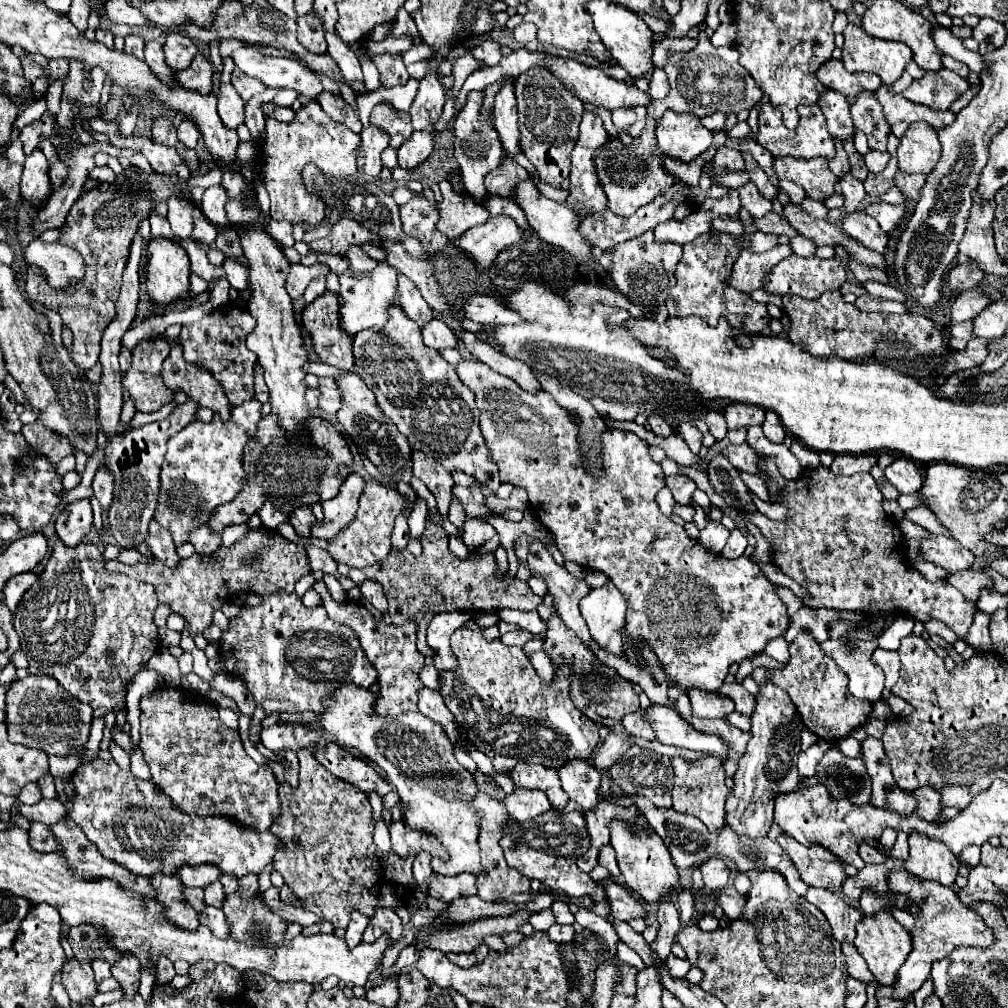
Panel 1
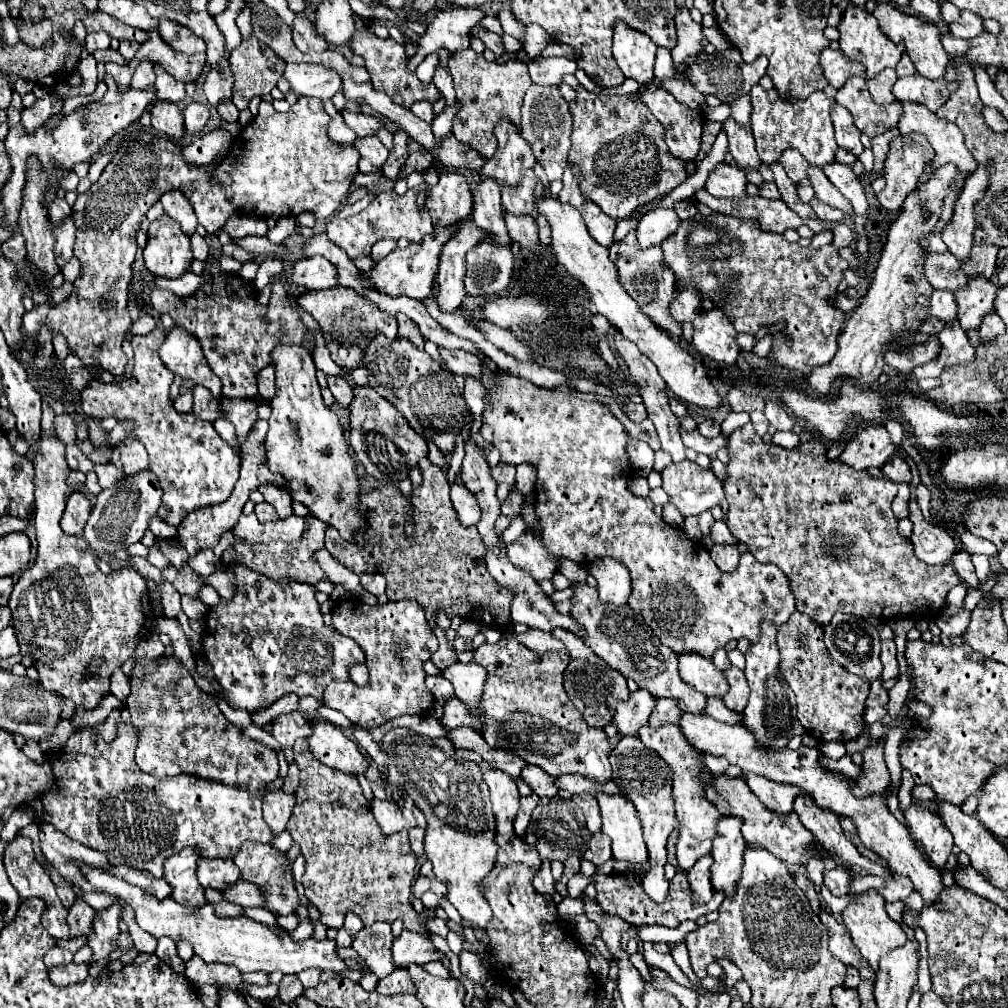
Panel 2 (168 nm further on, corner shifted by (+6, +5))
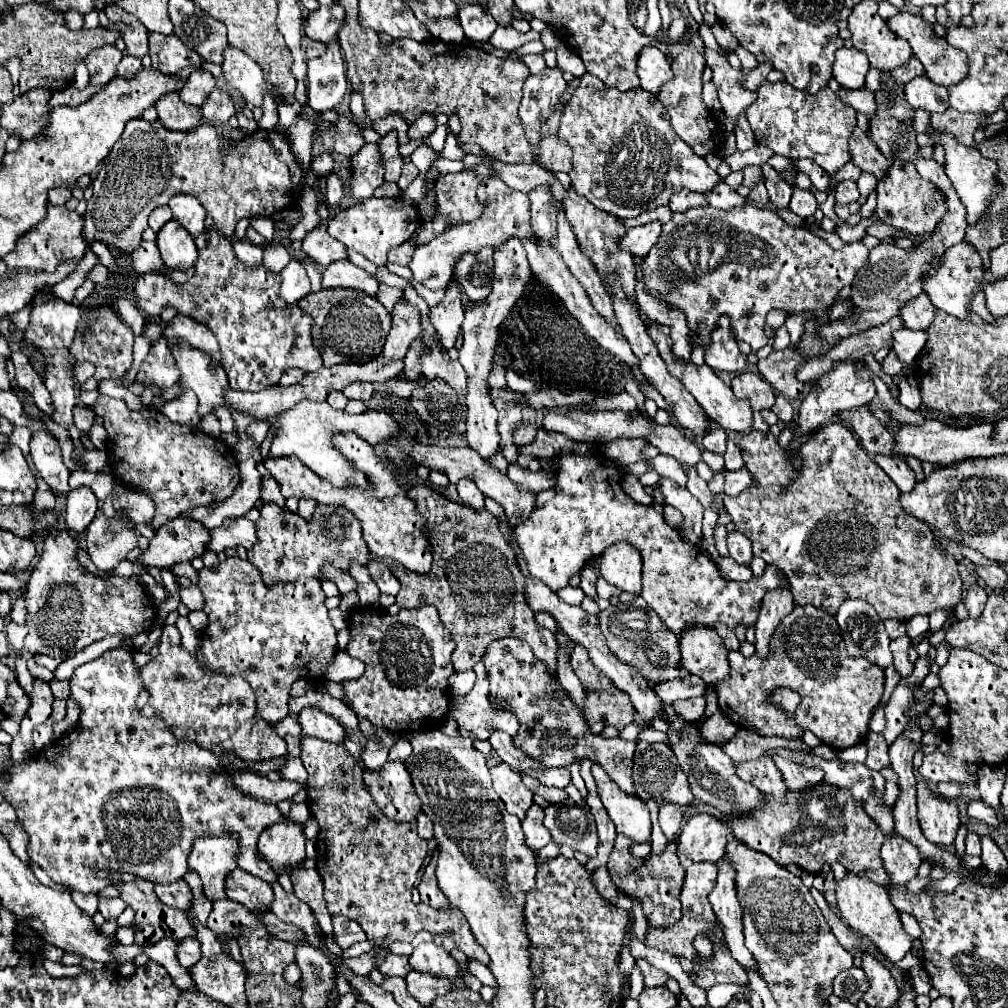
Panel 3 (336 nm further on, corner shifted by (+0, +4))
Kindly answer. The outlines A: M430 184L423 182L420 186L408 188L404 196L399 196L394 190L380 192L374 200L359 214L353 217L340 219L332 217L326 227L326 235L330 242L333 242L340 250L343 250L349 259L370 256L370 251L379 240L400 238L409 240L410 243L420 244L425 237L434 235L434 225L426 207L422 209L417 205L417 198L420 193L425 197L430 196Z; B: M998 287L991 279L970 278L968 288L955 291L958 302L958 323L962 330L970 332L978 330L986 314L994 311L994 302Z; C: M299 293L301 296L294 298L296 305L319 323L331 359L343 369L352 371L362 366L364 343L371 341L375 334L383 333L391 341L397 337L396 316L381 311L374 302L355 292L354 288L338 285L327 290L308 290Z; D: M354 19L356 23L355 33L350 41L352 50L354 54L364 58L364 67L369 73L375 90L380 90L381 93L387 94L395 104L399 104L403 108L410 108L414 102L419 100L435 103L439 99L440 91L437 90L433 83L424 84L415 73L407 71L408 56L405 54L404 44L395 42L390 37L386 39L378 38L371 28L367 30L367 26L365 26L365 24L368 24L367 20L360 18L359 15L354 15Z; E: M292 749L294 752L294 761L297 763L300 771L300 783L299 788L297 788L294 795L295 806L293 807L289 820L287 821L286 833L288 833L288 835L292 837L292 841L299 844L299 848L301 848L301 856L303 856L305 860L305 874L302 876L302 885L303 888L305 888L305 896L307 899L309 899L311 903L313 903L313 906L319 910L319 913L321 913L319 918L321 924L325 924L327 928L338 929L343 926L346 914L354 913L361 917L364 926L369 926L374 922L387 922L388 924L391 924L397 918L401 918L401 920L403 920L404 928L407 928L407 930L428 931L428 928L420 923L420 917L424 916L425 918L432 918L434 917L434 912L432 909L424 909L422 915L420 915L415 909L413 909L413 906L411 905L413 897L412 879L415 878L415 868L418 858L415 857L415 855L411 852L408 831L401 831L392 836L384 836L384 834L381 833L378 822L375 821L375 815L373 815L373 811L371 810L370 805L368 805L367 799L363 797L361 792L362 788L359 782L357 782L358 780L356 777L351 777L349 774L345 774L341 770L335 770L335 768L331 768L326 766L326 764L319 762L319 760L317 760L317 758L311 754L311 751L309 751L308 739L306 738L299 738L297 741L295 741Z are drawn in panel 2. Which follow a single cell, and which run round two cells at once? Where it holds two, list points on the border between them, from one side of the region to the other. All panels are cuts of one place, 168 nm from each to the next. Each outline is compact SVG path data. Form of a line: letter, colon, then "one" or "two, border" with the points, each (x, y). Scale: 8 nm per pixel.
A: one
B: one
C: one
D: one
E: one

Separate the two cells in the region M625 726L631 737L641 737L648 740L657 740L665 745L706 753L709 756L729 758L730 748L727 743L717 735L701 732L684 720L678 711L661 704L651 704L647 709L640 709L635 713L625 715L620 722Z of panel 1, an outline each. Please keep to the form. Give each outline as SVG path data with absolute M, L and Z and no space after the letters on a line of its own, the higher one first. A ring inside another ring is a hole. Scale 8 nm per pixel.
M651 704L644 712L660 743L729 758L730 748L723 739L693 728L678 711L661 704Z
M640 709L635 713L625 715L620 722L625 726L626 731L631 734L631 737L641 737L648 740L656 740L653 728L650 727L644 710Z

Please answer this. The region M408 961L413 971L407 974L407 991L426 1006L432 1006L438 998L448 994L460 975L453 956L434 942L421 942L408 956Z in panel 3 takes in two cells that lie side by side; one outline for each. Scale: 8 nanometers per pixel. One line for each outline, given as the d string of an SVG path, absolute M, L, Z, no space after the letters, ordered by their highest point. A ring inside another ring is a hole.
M421 942L415 947L413 954L408 956L408 961L413 970L448 976L453 985L460 975L459 965L453 956L434 942Z
M411 971L406 978L407 991L426 1006L432 1006L441 996L452 990L452 980L448 976L438 976L428 972Z

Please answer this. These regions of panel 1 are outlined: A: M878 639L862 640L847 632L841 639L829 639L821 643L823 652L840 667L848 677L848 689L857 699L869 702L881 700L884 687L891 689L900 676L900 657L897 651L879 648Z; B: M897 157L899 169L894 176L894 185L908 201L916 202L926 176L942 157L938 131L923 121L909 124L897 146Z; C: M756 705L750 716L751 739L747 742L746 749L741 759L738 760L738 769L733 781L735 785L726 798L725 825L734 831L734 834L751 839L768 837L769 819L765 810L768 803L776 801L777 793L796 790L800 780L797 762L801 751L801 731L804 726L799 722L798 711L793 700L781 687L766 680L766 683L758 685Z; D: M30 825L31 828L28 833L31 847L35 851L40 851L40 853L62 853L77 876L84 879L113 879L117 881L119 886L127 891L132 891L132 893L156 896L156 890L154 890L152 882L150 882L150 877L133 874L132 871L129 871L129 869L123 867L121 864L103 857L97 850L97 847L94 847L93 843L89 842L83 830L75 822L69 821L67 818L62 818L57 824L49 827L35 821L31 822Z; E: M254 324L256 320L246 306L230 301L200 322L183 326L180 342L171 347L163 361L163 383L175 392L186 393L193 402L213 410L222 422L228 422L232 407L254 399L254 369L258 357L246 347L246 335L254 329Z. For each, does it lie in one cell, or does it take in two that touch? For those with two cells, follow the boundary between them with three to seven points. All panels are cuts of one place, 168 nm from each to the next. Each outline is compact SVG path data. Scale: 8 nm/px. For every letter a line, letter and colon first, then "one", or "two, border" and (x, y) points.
A: two, border (878, 647), (872, 653), (871, 659), (884, 675), (884, 686)
B: two, border (898, 170), (912, 173), (926, 175)
C: one
D: two, border (49, 827), (48, 829), (61, 846), (60, 852)
E: two, border (180, 341), (183, 356), (191, 362), (201, 364), (208, 371), (220, 384), (232, 406)

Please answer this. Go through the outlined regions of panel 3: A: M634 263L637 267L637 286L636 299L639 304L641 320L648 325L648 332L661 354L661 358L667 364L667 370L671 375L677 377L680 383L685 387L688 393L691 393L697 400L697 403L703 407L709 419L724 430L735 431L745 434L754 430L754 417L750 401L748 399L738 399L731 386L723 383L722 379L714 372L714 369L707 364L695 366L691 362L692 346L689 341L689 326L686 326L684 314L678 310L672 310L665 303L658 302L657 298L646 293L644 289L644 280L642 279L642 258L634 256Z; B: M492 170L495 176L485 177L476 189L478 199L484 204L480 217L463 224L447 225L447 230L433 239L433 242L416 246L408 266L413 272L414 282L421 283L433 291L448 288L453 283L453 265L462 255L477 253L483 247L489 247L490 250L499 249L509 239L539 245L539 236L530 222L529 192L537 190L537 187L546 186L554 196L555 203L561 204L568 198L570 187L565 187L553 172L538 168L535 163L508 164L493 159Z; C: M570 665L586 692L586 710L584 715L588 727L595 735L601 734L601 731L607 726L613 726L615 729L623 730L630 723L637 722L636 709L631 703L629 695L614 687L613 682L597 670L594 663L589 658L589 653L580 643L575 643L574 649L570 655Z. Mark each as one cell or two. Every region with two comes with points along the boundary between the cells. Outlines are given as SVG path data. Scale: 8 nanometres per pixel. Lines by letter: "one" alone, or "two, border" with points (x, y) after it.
A: two, border (640, 314), (666, 332), (669, 351), (675, 357), (683, 361), (688, 360)
B: two, border (494, 176), (497, 176), (512, 188), (527, 194)
C: one

